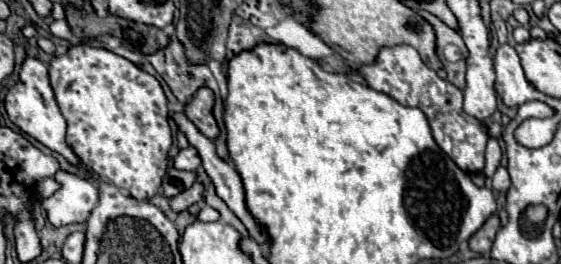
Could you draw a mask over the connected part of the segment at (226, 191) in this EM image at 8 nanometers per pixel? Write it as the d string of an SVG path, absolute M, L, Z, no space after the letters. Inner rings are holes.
M174 112L172 114L172 120L176 122L176 126L178 126L178 130L180 132L184 132L184 136L188 138L188 142L190 142L190 146L194 146L196 150L198 150L198 156L200 156L200 160L202 160L202 166L204 166L204 170L206 170L206 174L210 176L210 180L214 182L214 186L216 186L216 192L218 192L218 196L228 204L228 208L242 220L242 224L248 228L248 232L250 232L250 236L262 246L262 248L266 248L268 244L270 244L270 240L268 240L268 236L262 232L262 228L256 224L256 220L250 216L250 212L248 212L248 208L246 208L246 200L244 200L244 188L242 188L242 180L240 180L240 176L238 176L238 172L236 172L236 168L232 166L232 164L228 164L228 162L224 162L218 154L216 154L216 148L214 148L214 142L212 140L208 140L186 116L184 116L184 112Z

